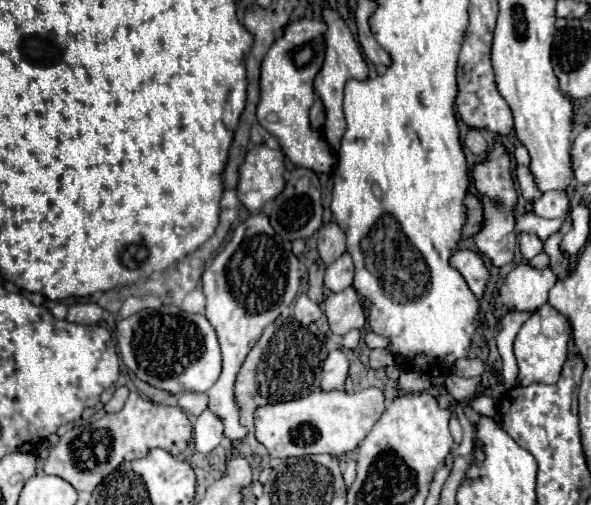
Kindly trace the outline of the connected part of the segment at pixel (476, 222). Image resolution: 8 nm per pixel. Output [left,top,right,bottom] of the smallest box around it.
[462,194,484,238]

